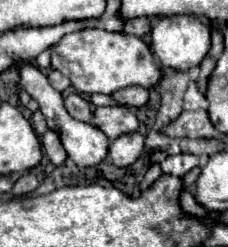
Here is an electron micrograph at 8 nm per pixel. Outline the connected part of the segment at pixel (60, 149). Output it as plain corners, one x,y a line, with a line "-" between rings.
48,130
44,136
42,136
42,148
44,148
44,154
50,158
50,162
54,166
60,166
64,164
66,160
66,152
64,152
64,146
60,142
60,136
52,130

